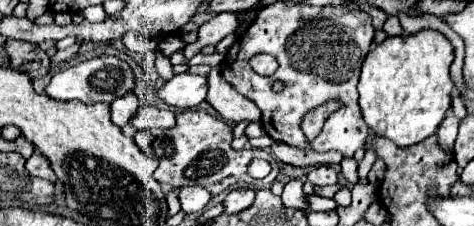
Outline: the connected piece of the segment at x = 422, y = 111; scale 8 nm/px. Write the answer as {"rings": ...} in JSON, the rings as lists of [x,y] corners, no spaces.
{"rings":[[[419,31],[415,35],[387,37],[383,43],[373,45],[361,67],[359,79],[359,107],[365,123],[376,134],[391,139],[399,147],[411,147],[433,135],[451,107],[453,81],[449,77],[449,65],[453,63],[453,45],[439,31]]]}

